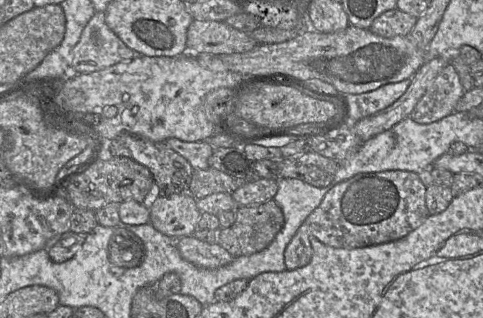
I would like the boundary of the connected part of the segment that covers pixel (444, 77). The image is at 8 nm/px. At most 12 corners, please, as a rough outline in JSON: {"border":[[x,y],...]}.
{"border":[[447,64],[410,117],[419,124],[455,111],[464,89]]}

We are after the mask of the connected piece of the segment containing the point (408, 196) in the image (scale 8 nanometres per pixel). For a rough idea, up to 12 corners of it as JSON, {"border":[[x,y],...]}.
{"border":[[360,173],[333,186],[287,245],[397,240],[430,216],[426,175]]}

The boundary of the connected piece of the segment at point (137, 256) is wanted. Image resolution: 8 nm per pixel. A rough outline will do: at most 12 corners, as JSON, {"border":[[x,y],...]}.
{"border":[[114,227],[108,253],[112,265],[129,269],[143,261],[141,239]]}

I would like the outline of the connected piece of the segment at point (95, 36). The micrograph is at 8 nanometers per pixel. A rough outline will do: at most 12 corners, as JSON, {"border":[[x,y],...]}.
{"border":[[96,11],[73,49],[72,71],[95,72],[143,55]]}

